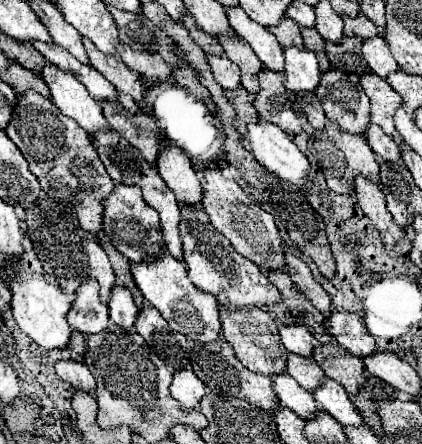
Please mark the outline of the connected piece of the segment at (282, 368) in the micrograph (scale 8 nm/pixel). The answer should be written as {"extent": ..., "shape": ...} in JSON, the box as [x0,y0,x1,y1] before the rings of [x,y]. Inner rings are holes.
{"extent":[220,306,288,376],"shape":[[[220,306],[220,322],[222,322],[222,334],[226,342],[234,346],[234,352],[238,360],[252,372],[264,374],[264,376],[276,376],[286,374],[286,360],[288,350],[284,344],[280,344],[280,334],[274,324],[274,318],[270,312],[260,308],[244,308],[244,310],[228,310]]]}

